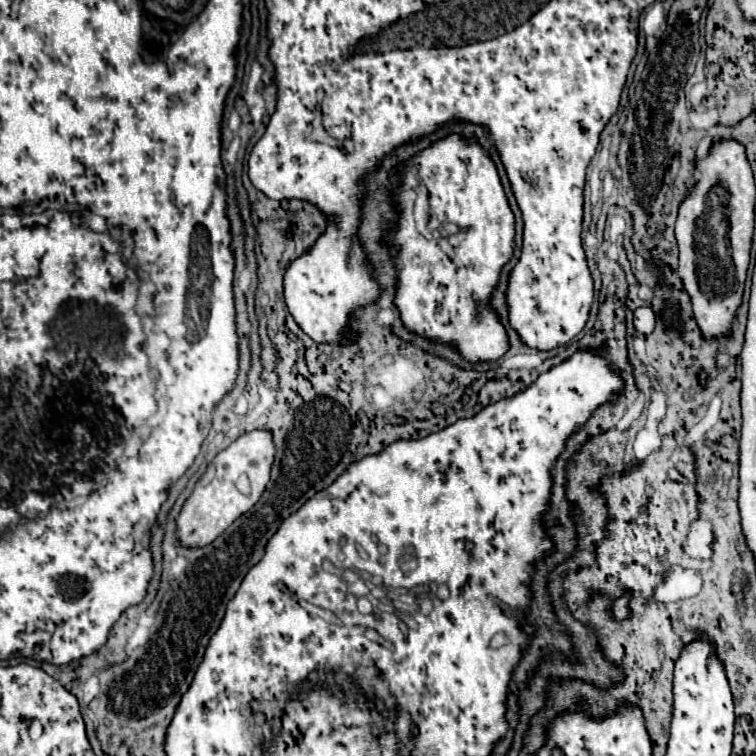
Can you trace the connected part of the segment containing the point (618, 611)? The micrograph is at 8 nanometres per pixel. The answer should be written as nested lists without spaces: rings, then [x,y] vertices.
[[[625,593],[623,597],[619,597],[619,599],[613,603],[613,615],[615,615],[615,619],[625,619],[625,617],[629,617],[629,605],[627,605],[627,601],[629,601],[629,593]]]

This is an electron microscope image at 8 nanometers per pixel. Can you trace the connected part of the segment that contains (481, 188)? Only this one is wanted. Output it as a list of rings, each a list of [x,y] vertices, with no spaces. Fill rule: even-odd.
[[[451,133],[445,139],[433,141],[427,149],[419,151],[413,157],[413,161],[407,165],[407,169],[403,171],[403,177],[399,181],[399,193],[391,195],[389,199],[397,211],[397,225],[385,235],[383,243],[397,249],[395,261],[399,265],[399,271],[397,271],[397,279],[395,279],[393,303],[399,309],[403,327],[409,333],[429,339],[431,343],[441,343],[441,345],[453,347],[455,351],[459,351],[459,355],[465,361],[471,361],[471,363],[497,361],[499,357],[503,357],[509,351],[509,337],[507,337],[507,331],[505,331],[501,319],[489,309],[489,299],[499,285],[501,269],[513,257],[515,215],[509,207],[497,167],[495,167],[493,159],[489,157],[489,153],[483,149],[483,145],[475,137],[463,137],[459,133]],[[421,189],[425,189],[425,191],[439,189],[439,199],[445,201],[445,215],[461,215],[459,237],[457,237],[457,241],[449,239],[453,253],[455,253],[453,259],[449,259],[441,251],[441,247],[437,243],[441,237],[439,231],[431,231],[431,225],[427,223],[427,227],[429,227],[427,231],[431,235],[425,237],[417,229],[415,197],[417,197],[417,191],[421,191]]]

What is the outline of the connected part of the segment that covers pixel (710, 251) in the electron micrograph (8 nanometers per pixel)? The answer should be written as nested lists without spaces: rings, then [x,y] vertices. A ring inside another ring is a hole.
[[[721,141],[719,147],[715,151],[709,151],[705,155],[705,159],[701,159],[697,163],[697,169],[701,171],[701,179],[697,179],[691,185],[689,197],[681,203],[679,207],[679,217],[677,217],[677,225],[675,225],[675,237],[679,243],[679,277],[691,297],[691,305],[693,305],[693,315],[697,317],[697,325],[701,329],[701,333],[705,333],[705,337],[709,337],[709,341],[713,339],[721,339],[731,331],[731,325],[737,317],[737,309],[743,301],[743,291],[745,291],[745,277],[747,277],[747,269],[749,269],[749,255],[751,255],[751,239],[753,239],[753,219],[755,219],[755,183],[753,183],[753,173],[749,167],[749,161],[745,157],[745,149],[743,145],[739,145],[737,141]]]

